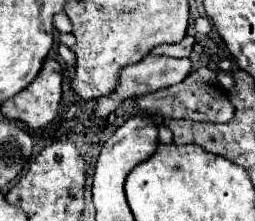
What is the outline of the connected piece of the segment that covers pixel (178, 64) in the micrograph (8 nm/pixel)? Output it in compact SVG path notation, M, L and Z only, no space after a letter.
M146 56L144 60L140 60L138 64L132 64L128 68L122 68L120 74L118 74L118 84L116 84L116 90L114 94L106 94L102 98L98 98L96 102L96 108L94 108L94 126L106 126L106 118L124 102L124 100L130 100L134 96L140 96L140 94L150 94L150 92L156 92L160 88L168 88L168 86L174 86L178 82L182 82L188 72L190 72L190 66L192 62L188 58L172 58L172 56Z

